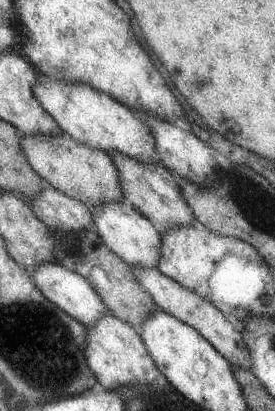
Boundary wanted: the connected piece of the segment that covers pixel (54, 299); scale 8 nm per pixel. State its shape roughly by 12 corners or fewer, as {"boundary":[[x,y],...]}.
{"boundary":[[58,263],[39,265],[38,288],[87,327],[110,314],[90,280]]}

